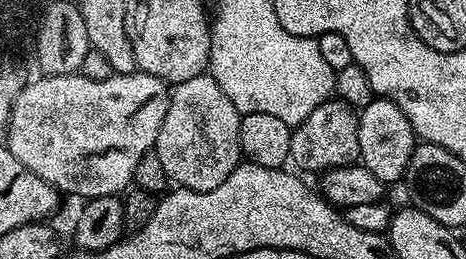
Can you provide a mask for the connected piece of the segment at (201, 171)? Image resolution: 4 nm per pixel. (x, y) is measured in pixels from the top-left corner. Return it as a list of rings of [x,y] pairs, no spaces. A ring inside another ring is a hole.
[[[210,75],[186,79],[186,83],[175,86],[154,150],[158,159],[162,159],[162,167],[166,167],[169,182],[194,191],[214,191],[218,183],[226,183],[228,176],[242,164],[241,116]]]

